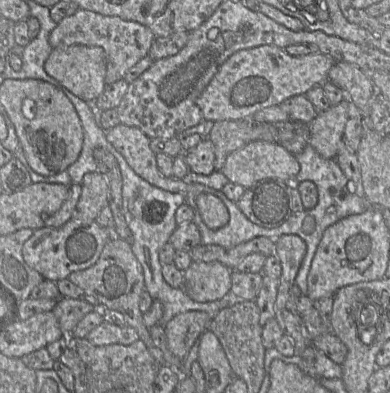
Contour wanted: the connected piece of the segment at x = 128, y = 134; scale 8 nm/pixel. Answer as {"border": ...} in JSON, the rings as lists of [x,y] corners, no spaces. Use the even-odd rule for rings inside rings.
{"border":[[[119,123],[105,131],[107,140],[141,178],[169,192],[185,195],[189,190],[190,183],[160,173],[156,153],[150,147],[150,138],[138,127]]]}

